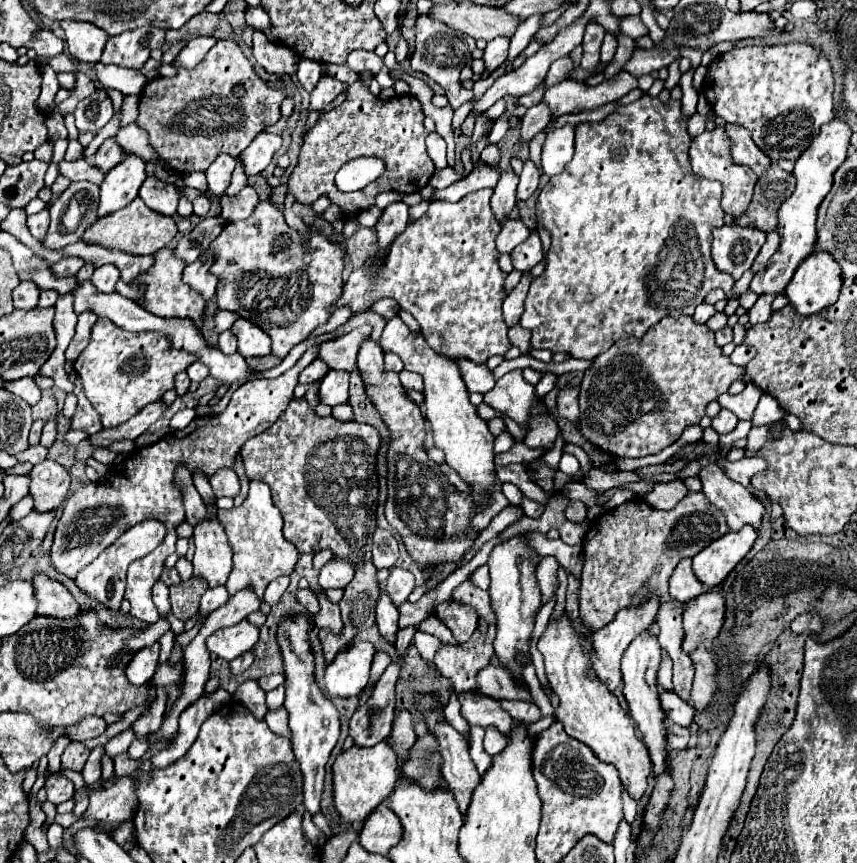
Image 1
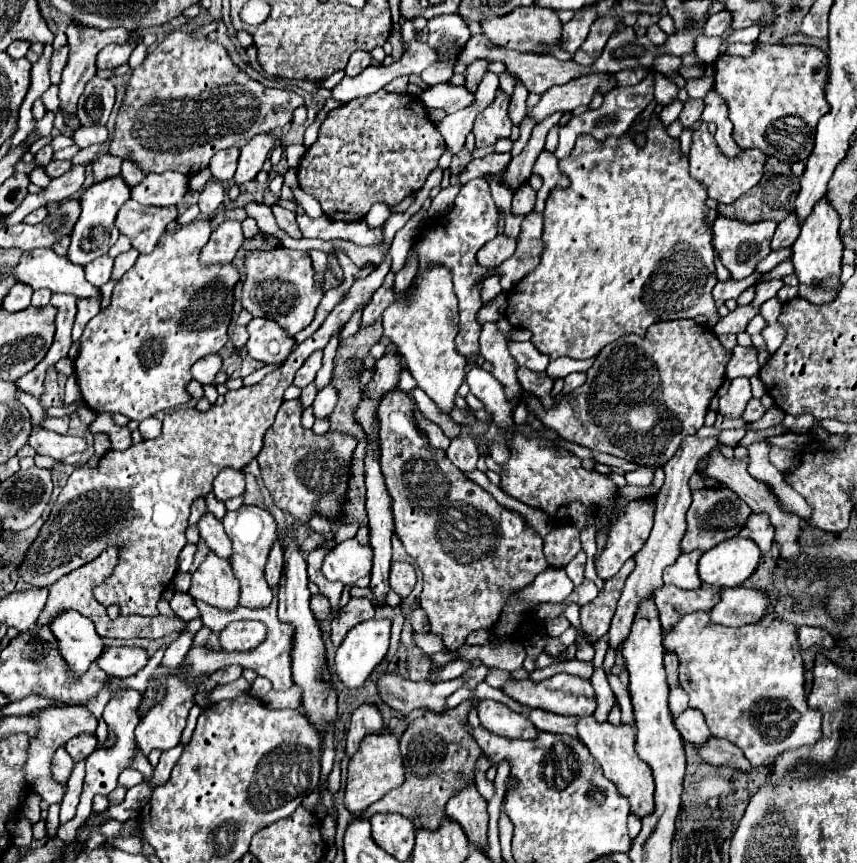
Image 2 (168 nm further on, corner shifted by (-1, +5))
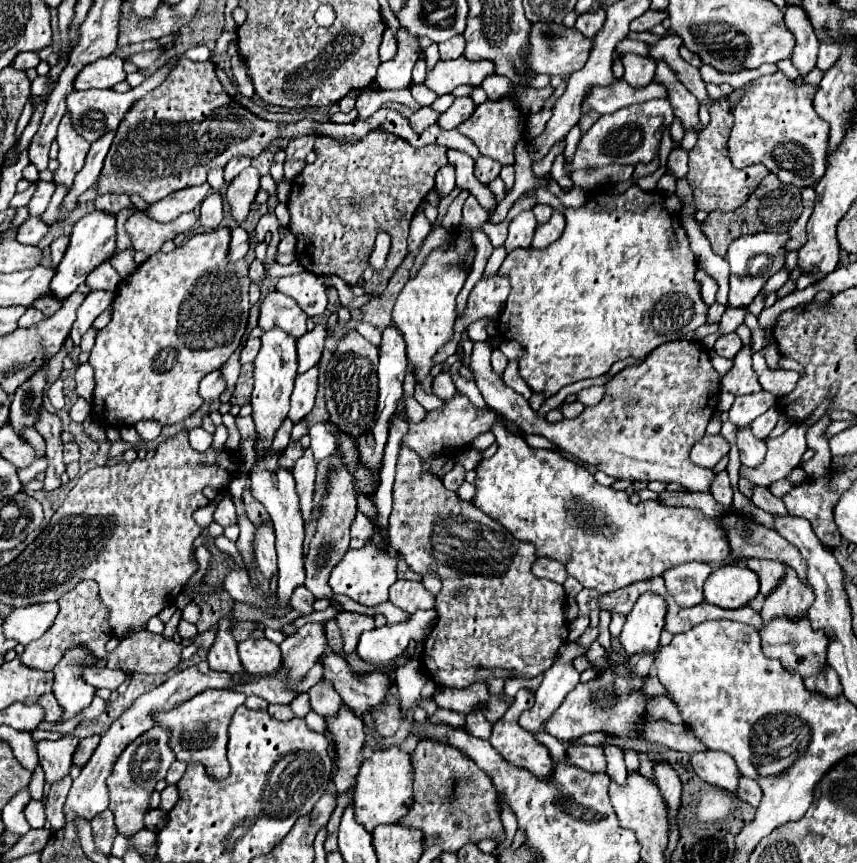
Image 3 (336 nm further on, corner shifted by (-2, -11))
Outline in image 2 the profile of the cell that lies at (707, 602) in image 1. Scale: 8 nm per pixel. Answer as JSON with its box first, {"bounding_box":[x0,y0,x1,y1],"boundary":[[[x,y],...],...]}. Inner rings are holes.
{"bounding_box":[709,588,771,626],"boundary":[[[727,588],[721,592],[721,602],[709,612],[715,624],[723,626],[745,626],[757,624],[767,616],[771,600],[765,590],[755,588]]]}

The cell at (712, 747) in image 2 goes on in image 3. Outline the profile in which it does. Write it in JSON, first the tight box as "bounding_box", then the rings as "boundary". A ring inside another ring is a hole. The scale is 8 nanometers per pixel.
{"bounding_box":[736,776,762,806],"boundary":[[[740,776],[740,778],[738,778],[736,796],[738,796],[740,800],[752,804],[752,806],[758,806],[758,804],[760,804],[760,798],[762,798],[762,792],[760,792],[760,786],[758,786],[754,780],[750,780],[750,778],[746,778],[746,776]]]}

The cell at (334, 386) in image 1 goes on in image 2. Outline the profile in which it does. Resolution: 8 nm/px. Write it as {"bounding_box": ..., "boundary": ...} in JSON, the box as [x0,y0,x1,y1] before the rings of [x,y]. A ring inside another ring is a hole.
{"bounding_box":[313,384,337,418],"boundary":[[[329,384],[327,388],[323,388],[323,390],[317,394],[317,398],[315,398],[315,402],[313,402],[313,416],[315,416],[315,418],[327,418],[327,416],[333,412],[335,404],[337,404],[337,392],[335,392],[335,388]]]}

